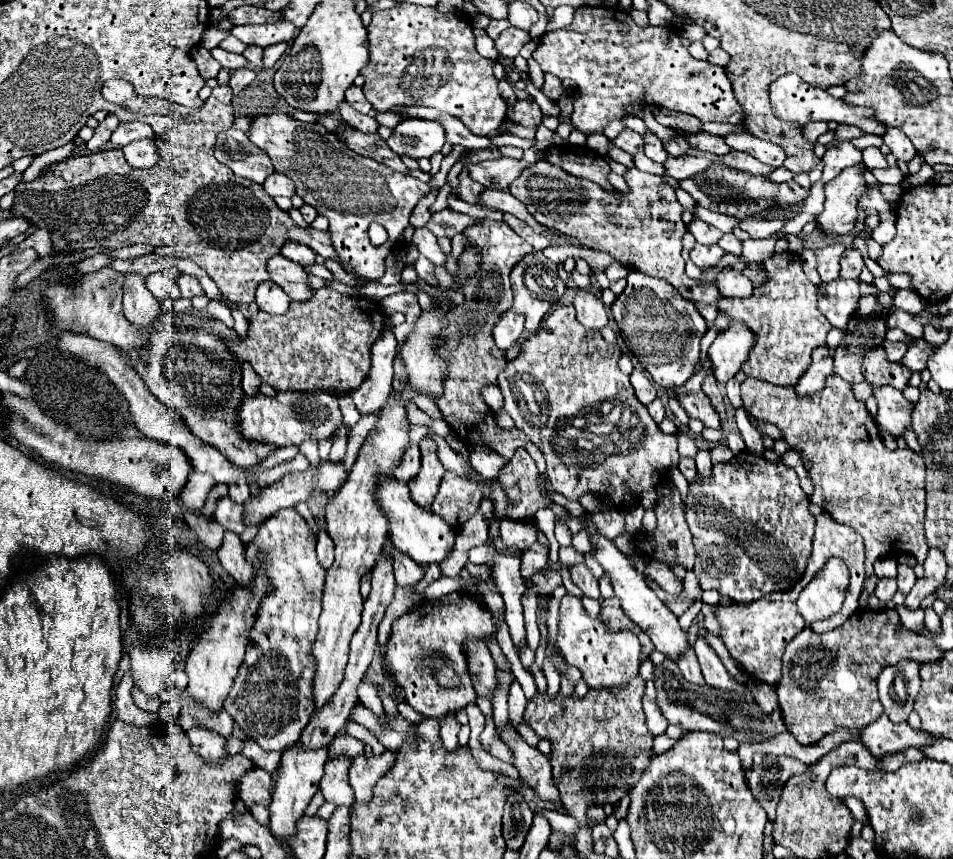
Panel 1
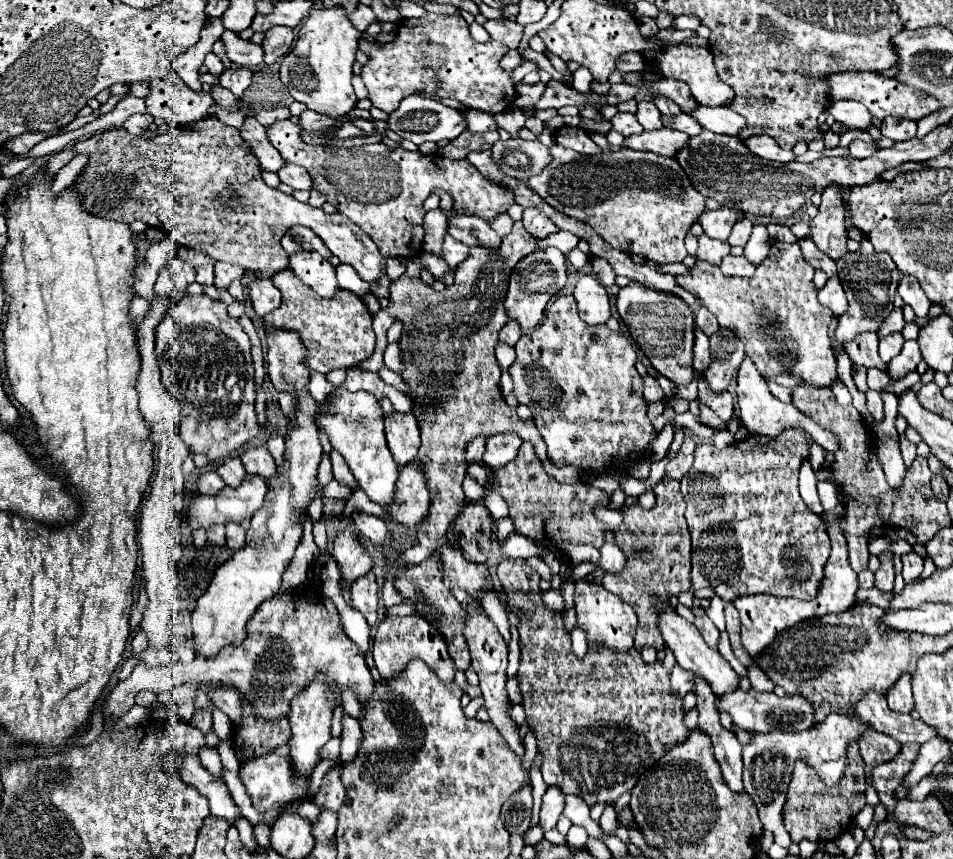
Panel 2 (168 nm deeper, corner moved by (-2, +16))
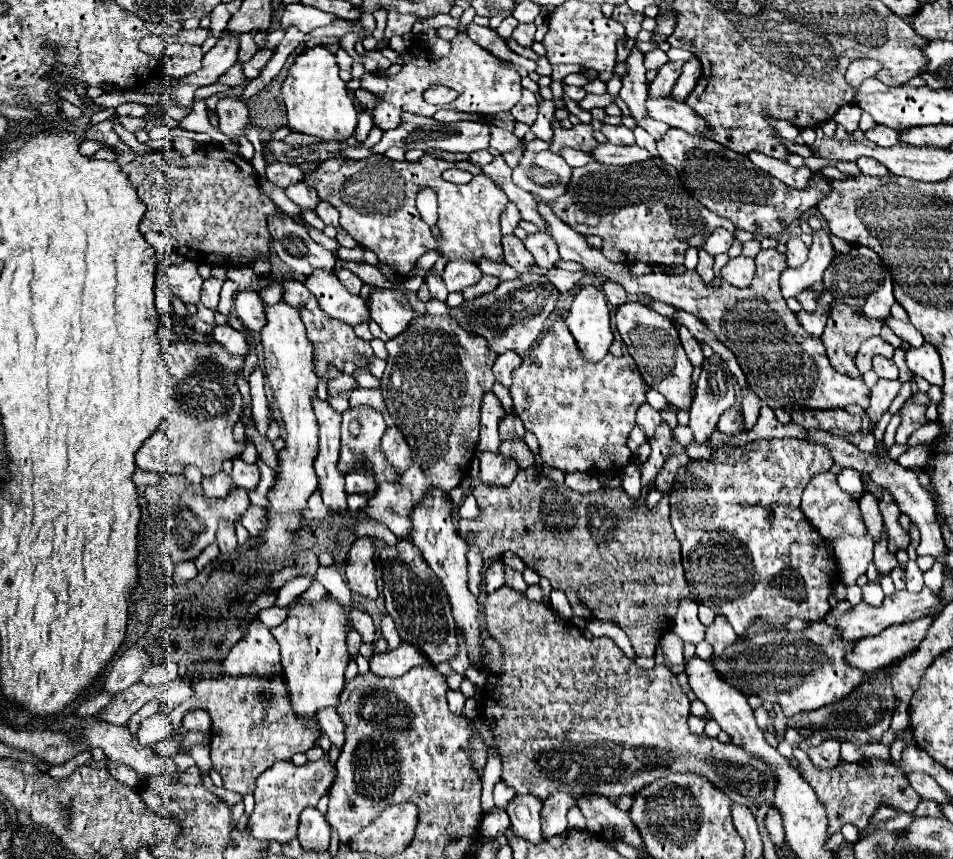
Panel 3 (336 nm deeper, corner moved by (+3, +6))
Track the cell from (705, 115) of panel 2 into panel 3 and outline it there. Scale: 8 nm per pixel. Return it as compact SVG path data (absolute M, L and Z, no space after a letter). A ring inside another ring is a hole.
M648 98L646 108L650 118L666 122L672 128L686 130L692 136L708 134L708 122L704 122L704 118L700 118L700 114L696 114L688 104L674 102L672 98Z

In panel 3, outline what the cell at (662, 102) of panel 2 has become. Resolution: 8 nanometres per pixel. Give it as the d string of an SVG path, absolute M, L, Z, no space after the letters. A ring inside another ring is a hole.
M676 60L676 62L666 62L660 70L658 70L658 76L654 78L654 82L650 82L650 92L648 96L652 98L662 98L662 96L668 96L676 78L680 76L682 72L682 60Z

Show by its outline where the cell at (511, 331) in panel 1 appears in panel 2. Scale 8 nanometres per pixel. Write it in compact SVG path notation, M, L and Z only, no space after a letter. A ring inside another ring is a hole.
M509 320L509 322L505 324L505 328L501 330L499 342L513 348L513 346L519 342L519 338L521 338L521 328L519 328L519 324L513 324L513 320Z

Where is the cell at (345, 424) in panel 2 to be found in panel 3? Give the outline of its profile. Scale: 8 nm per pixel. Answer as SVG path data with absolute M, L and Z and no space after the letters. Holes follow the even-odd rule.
M358 458L356 468L352 472L348 472L344 478L346 478L348 494L364 494L364 496L372 498L378 488L376 474L372 474L372 466L368 466L366 458Z

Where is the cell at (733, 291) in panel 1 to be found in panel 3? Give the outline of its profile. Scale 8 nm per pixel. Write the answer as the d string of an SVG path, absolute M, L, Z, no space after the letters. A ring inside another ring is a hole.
M738 256L734 260L730 260L722 272L720 272L722 280L730 282L732 286L744 288L752 282L754 278L754 258L746 258L746 256Z

